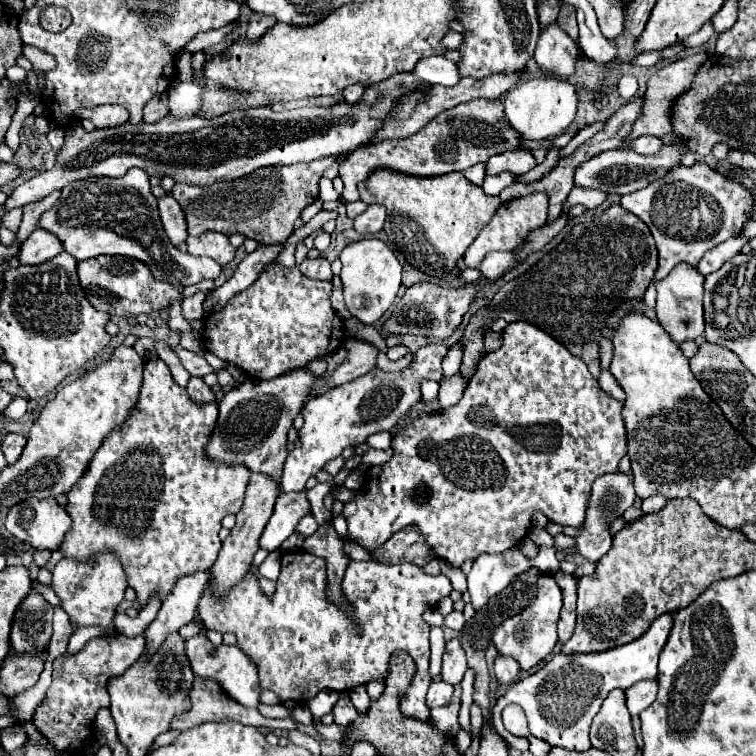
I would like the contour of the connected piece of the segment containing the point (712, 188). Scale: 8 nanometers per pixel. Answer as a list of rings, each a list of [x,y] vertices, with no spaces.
[[[695,162],[693,166],[673,168],[673,172],[667,172],[651,186],[621,196],[619,204],[639,216],[655,238],[659,268],[643,298],[647,310],[655,310],[653,284],[665,278],[675,264],[689,262],[697,266],[709,248],[725,242],[731,236],[739,236],[743,224],[751,218],[755,196],[741,182],[711,170],[705,162]]]

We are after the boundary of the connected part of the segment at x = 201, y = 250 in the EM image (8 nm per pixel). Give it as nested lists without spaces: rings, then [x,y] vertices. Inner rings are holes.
[[[205,232],[197,238],[189,238],[187,252],[193,256],[209,256],[221,266],[229,264],[235,258],[235,248],[229,244],[227,236],[219,232]]]

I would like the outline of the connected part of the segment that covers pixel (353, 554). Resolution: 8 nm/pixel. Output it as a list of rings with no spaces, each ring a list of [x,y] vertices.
[[[345,540],[345,554],[353,560],[371,560],[371,554],[351,540]]]

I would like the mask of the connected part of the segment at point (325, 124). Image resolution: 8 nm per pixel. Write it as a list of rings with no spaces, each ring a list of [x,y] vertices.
[[[401,72],[373,84],[357,104],[341,102],[331,108],[309,106],[281,112],[271,108],[249,108],[233,110],[225,116],[215,116],[209,120],[173,120],[171,116],[165,116],[155,124],[121,124],[93,132],[85,132],[81,124],[73,124],[67,130],[65,144],[55,166],[13,188],[5,208],[23,208],[25,204],[39,202],[53,190],[61,190],[81,178],[123,176],[133,166],[145,170],[149,176],[171,176],[175,182],[209,186],[215,182],[241,178],[261,166],[311,162],[329,154],[341,154],[367,144],[377,128],[381,128],[381,122],[393,102],[411,90],[423,88],[423,84],[425,82],[417,80],[413,74]]]

